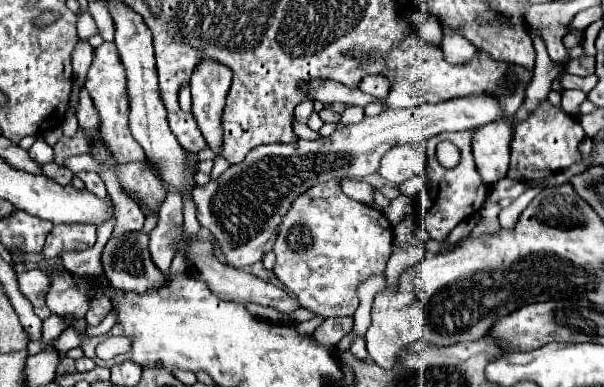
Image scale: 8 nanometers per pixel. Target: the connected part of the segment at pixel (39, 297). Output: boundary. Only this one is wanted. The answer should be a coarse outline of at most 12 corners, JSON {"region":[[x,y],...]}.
{"region":[[40,268],[16,272],[20,292],[40,320],[50,316],[50,276]]}

